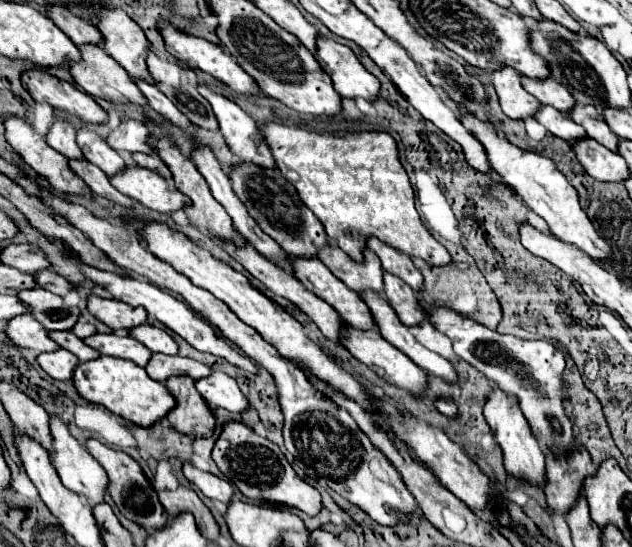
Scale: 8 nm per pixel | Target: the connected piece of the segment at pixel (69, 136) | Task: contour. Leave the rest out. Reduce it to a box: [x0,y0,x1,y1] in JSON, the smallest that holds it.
[47,119,85,159]

